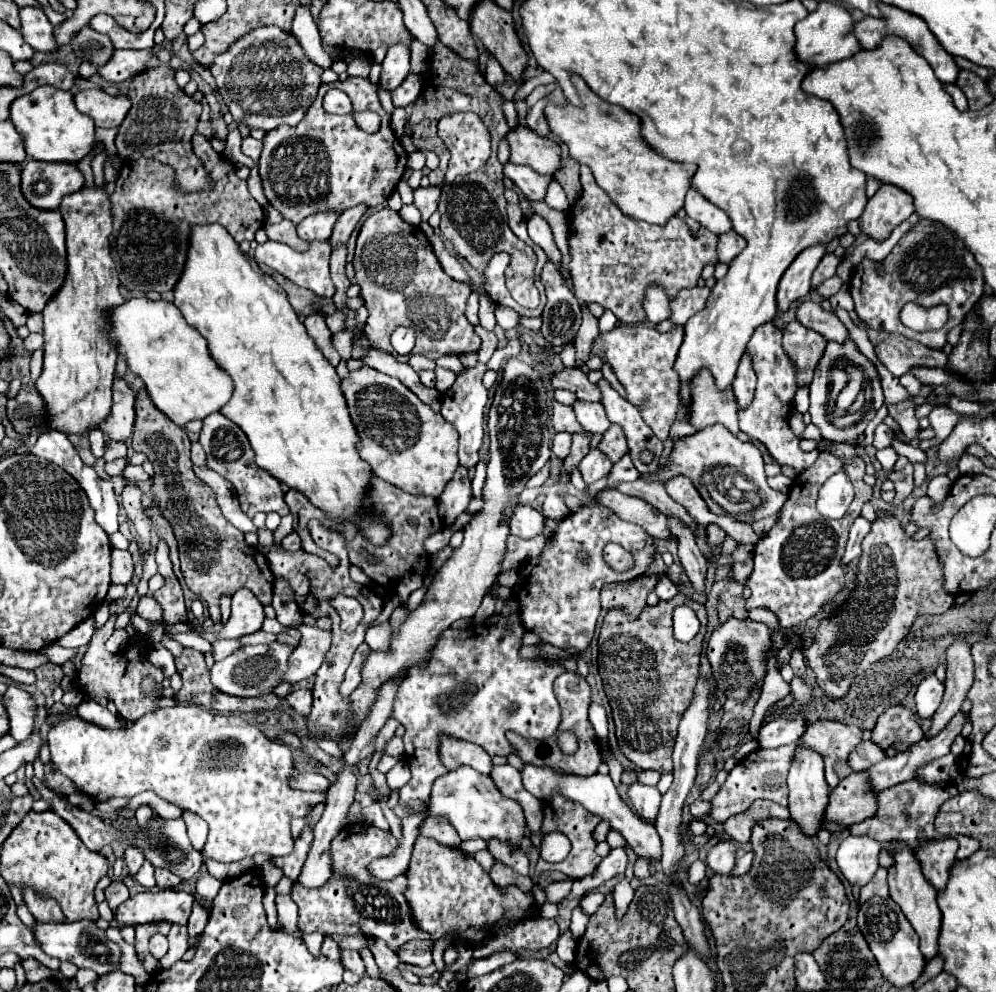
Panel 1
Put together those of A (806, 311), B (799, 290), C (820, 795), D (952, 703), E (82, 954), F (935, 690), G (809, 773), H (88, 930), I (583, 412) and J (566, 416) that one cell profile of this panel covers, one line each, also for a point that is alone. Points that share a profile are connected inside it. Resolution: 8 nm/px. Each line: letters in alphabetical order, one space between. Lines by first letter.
A
B
C G
D
E H
F
I
J

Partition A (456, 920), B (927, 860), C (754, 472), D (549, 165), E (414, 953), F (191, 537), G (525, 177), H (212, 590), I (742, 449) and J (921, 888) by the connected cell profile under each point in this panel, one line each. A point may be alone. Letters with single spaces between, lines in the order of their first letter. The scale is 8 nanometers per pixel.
A
B
C I
D
E
F H
G
J

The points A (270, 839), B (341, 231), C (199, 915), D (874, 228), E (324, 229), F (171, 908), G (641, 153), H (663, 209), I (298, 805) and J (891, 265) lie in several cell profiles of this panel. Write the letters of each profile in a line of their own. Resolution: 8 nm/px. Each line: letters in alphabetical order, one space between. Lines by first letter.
A I
B
C
D
E
F
G H
J

